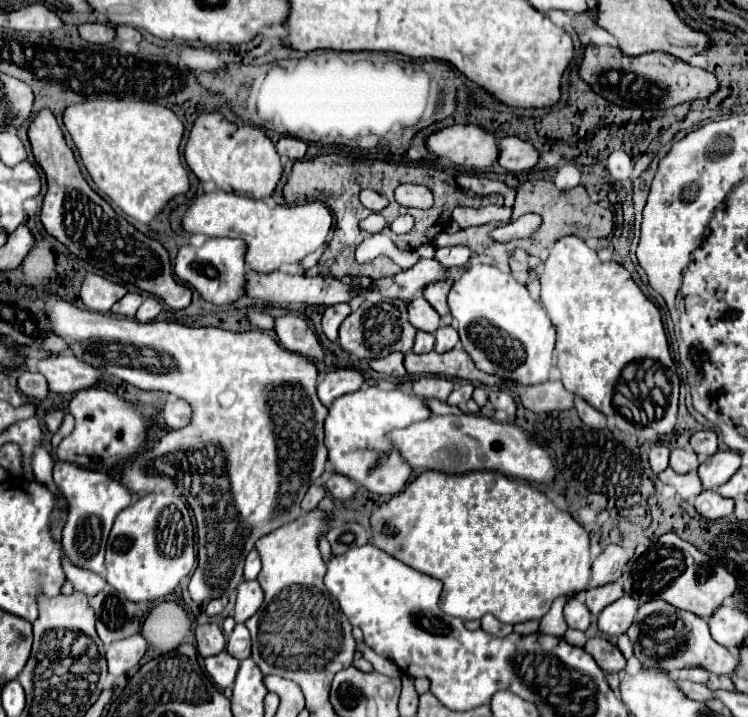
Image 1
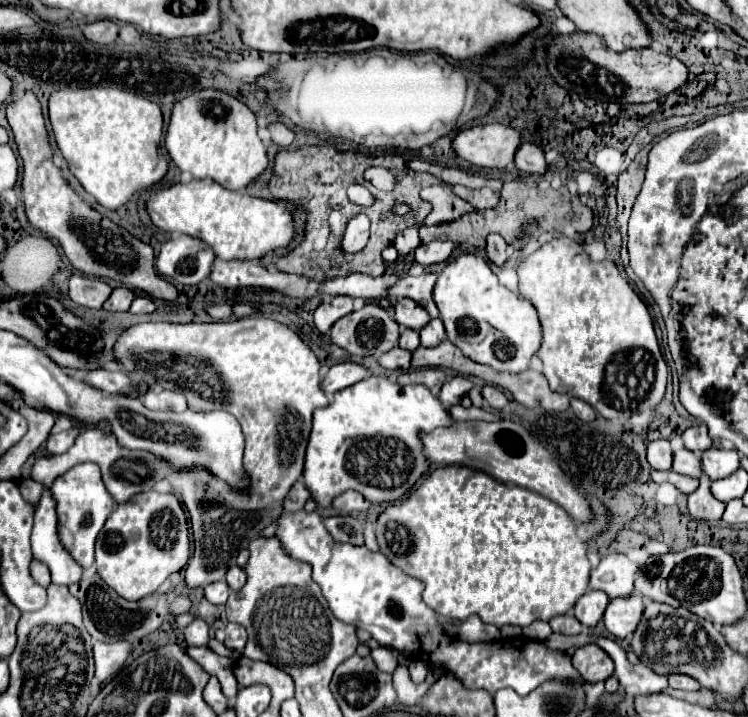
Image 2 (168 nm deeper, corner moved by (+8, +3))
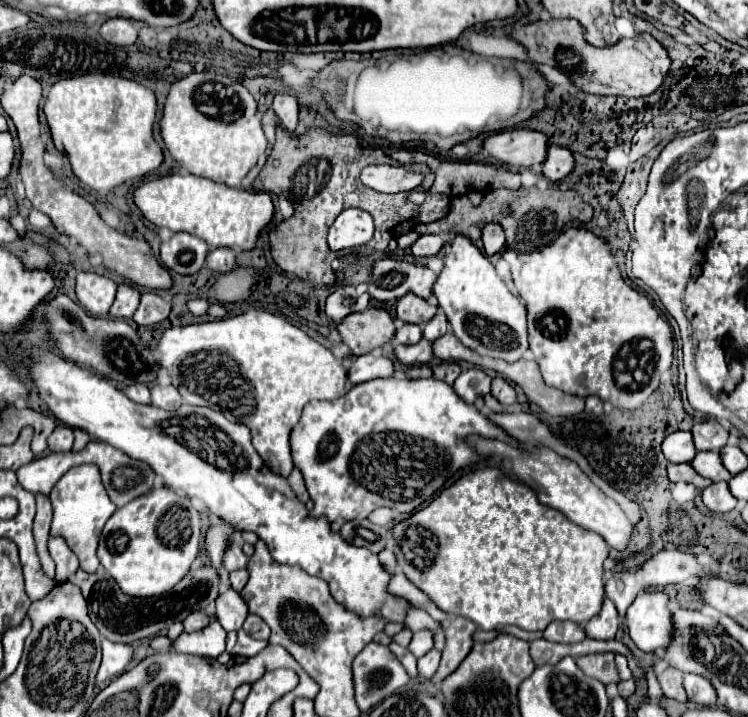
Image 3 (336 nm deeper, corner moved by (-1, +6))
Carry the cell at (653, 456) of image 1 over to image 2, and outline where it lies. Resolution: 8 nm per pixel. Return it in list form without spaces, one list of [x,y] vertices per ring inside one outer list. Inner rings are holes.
[[[659,439],[659,441],[649,443],[649,447],[647,447],[647,461],[649,461],[649,465],[653,469],[671,469],[673,451],[671,451],[669,441]]]

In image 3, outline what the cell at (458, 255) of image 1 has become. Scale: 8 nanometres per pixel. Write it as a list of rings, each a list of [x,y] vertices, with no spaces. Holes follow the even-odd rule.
[[[422,234],[412,246],[412,254],[414,256],[434,256],[440,252],[440,248],[444,246],[444,238],[438,234]]]

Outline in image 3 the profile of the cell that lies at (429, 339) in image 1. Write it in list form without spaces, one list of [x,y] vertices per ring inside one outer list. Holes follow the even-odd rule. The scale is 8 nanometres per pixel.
[[[404,324],[402,328],[396,330],[396,336],[394,336],[400,344],[416,344],[422,340],[422,328],[416,326],[416,324]]]

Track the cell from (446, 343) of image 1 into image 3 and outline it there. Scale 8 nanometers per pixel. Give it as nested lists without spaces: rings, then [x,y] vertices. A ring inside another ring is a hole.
[[[438,310],[438,314],[436,314],[432,320],[428,320],[428,322],[424,324],[424,330],[422,330],[424,338],[430,340],[430,342],[434,342],[436,338],[444,336],[446,332],[448,332],[448,320],[446,320],[446,316],[444,316],[442,310]]]

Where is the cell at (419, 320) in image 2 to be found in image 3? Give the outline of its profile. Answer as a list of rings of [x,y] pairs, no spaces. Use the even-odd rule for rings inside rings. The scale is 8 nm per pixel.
[[[406,294],[406,296],[402,296],[398,300],[396,314],[398,314],[398,318],[402,322],[410,322],[410,324],[424,326],[430,318],[434,318],[436,306],[428,304],[424,298],[420,298],[416,294]]]

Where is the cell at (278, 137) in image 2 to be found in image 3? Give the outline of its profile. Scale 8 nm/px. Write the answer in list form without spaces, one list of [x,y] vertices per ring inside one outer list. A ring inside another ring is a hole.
[[[276,94],[274,104],[272,104],[276,116],[280,118],[282,126],[290,132],[294,132],[296,122],[298,122],[298,100],[290,94]]]

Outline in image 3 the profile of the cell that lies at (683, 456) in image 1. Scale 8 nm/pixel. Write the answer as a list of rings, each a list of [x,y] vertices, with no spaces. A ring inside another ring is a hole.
[[[698,452],[696,458],[692,460],[692,466],[696,468],[698,474],[710,478],[712,482],[720,482],[720,480],[728,482],[732,478],[732,474],[722,464],[720,452]]]

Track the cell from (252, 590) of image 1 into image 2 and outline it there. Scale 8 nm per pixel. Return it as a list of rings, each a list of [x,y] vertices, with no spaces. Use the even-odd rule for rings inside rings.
[[[233,565],[229,571],[227,571],[227,585],[231,591],[239,591],[243,585],[245,585],[245,571],[237,565]]]

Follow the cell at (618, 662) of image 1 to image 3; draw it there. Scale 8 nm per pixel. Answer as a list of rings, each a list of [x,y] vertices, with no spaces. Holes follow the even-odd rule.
[[[596,652],[596,654],[588,654],[588,656],[578,656],[576,664],[584,674],[598,678],[604,684],[610,684],[610,682],[618,684],[620,682],[612,652]]]

